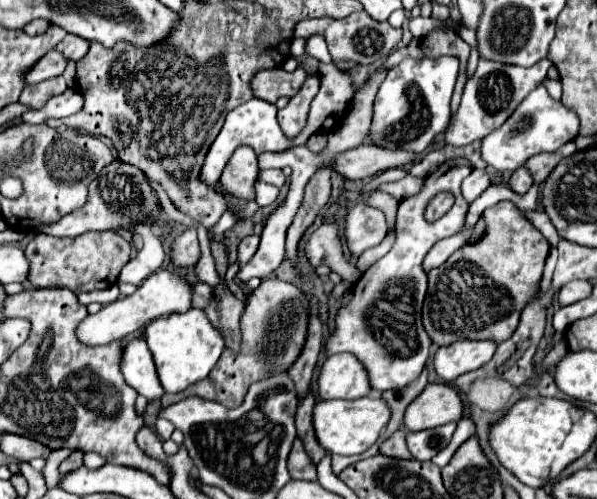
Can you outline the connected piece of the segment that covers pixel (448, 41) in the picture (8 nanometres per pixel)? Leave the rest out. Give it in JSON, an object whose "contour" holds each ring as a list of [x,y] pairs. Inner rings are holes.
{"contour":[[[433,31],[423,39],[427,47],[427,57],[439,57],[439,55],[455,55],[459,57],[459,79],[455,85],[455,93],[451,99],[451,113],[457,113],[459,99],[463,93],[463,85],[467,81],[467,61],[469,61],[469,45],[453,31]]]}

